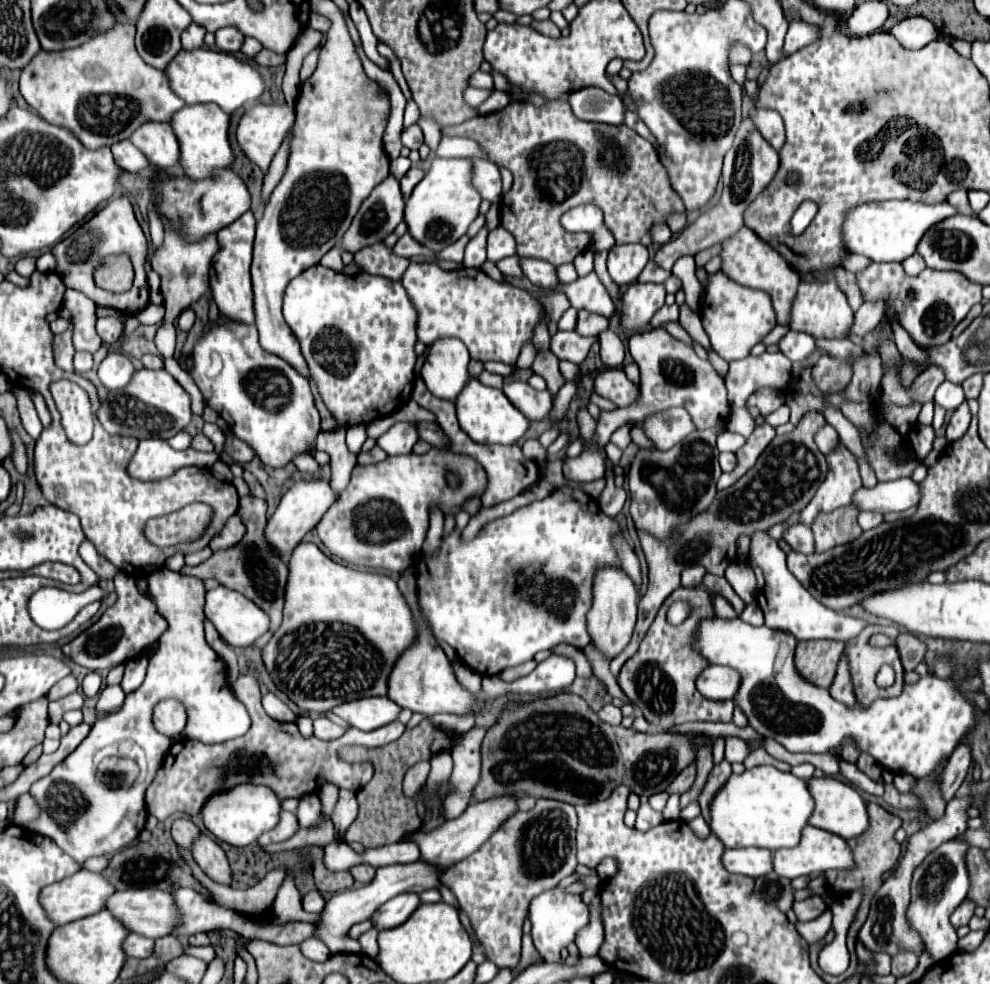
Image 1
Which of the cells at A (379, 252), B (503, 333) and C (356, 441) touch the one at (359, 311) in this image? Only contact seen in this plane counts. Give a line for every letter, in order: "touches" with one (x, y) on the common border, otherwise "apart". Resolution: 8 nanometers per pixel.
A: touches (379, 275)
B: touches (415, 308)
C: touches (356, 423)

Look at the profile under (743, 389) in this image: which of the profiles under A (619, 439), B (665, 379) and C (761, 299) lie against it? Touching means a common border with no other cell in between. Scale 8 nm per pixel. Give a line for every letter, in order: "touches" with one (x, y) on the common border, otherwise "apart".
A: apart
B: touches (726, 392)
C: touches (739, 359)

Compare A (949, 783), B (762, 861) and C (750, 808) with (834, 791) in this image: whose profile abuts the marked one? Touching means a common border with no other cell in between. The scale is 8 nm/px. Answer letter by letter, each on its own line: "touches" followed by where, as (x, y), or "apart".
A: apart
B: apart
C: touches (813, 801)

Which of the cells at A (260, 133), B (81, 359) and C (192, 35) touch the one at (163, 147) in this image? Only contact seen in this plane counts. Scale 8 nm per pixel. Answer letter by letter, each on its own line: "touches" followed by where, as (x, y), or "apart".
A: apart
B: apart
C: apart

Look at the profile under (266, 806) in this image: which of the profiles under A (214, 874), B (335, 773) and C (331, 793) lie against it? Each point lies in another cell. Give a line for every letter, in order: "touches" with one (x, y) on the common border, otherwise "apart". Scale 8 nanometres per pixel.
A: touches (212, 836)
B: touches (242, 784)
C: apart

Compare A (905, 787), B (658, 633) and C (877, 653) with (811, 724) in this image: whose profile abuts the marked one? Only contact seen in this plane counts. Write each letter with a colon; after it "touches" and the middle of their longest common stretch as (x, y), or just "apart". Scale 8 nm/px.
A: touches (905, 774)
B: touches (696, 640)
C: touches (880, 698)

